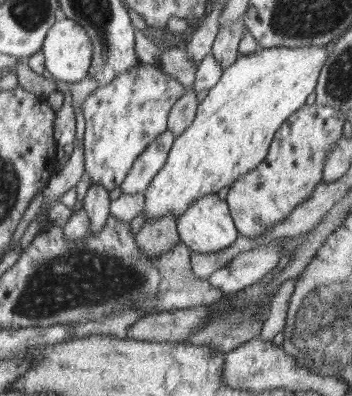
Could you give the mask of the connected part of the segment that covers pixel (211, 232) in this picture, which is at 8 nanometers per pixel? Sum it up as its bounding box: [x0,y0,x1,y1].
[176,193,238,254]

